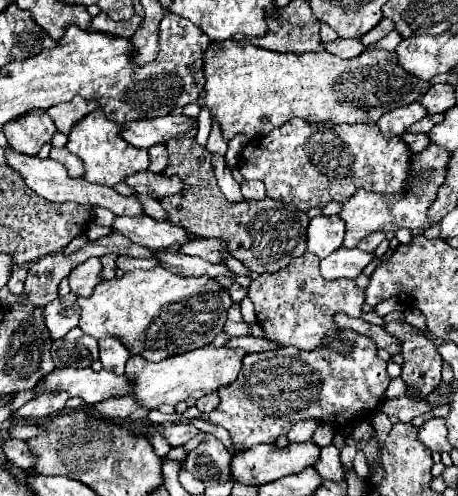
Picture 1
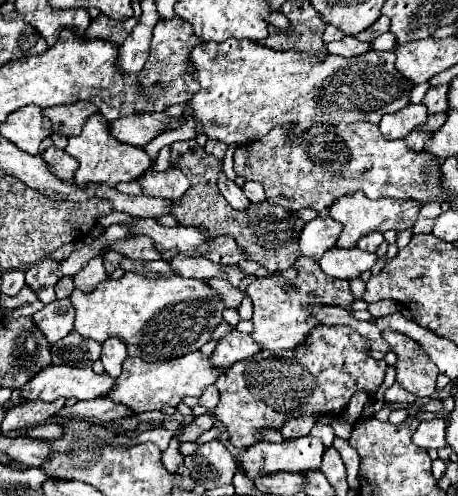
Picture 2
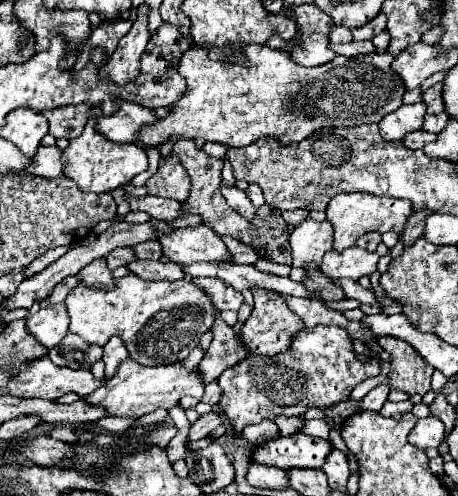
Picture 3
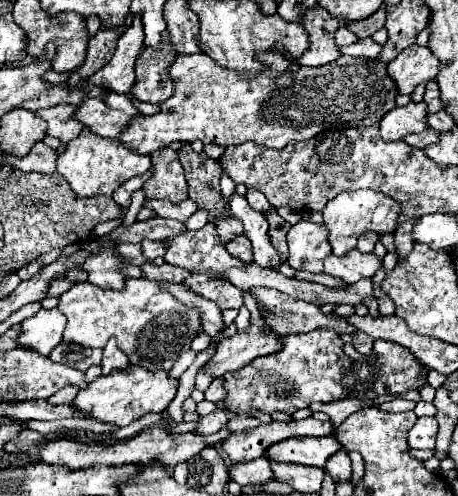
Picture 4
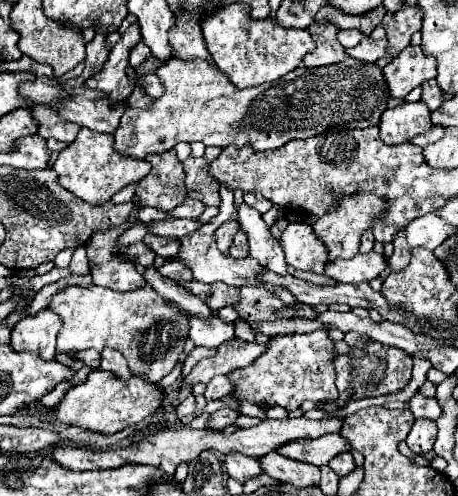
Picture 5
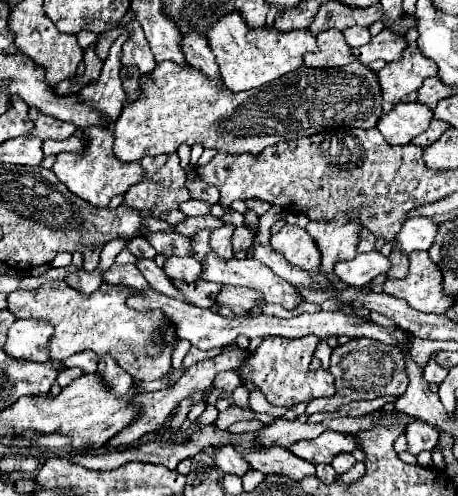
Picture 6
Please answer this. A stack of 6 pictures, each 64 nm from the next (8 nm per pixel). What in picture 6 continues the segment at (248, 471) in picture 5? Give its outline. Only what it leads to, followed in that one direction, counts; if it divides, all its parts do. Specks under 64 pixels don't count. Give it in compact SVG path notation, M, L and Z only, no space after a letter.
M228 444L216 448L214 460L216 460L216 466L218 466L222 472L230 472L230 474L242 476L246 470L250 470L250 464L244 462L244 458L242 458L232 446L228 446Z

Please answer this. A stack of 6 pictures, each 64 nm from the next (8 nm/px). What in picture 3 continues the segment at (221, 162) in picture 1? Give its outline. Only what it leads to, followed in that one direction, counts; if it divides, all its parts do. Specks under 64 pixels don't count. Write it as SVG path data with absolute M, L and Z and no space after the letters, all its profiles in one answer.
M222 186L222 194L224 194L228 206L230 206L232 210L236 210L240 216L244 216L244 218L250 220L250 222L256 218L256 208L252 206L252 202L248 200L248 196L246 196L242 190L238 190L236 186L234 186L234 188Z

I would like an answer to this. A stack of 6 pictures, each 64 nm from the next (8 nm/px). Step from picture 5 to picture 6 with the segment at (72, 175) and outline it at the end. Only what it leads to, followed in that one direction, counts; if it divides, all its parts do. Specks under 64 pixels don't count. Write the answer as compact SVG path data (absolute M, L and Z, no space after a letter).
M92 126L92 128L88 128L86 134L88 134L88 146L86 146L84 156L76 156L72 152L62 152L56 156L52 170L58 176L58 180L62 184L66 184L66 188L70 192L74 192L76 196L80 196L82 200L86 200L88 204L92 204L96 208L106 208L114 196L124 194L130 186L134 186L142 180L142 168L138 162L124 164L124 162L116 160L114 152L112 152L114 136L108 128Z

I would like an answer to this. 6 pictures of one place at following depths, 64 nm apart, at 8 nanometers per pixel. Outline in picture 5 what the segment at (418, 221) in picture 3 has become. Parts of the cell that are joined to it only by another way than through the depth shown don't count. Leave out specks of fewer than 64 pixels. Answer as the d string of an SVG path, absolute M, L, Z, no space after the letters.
M398 232L396 240L392 244L394 244L394 254L388 258L388 264L390 264L392 272L402 272L408 266L408 246L406 246L404 234Z

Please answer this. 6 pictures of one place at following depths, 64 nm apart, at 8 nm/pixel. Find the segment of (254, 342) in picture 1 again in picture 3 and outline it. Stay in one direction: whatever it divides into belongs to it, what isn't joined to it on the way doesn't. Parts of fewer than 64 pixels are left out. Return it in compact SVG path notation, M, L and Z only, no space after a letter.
M214 308L212 318L214 318L214 324L212 324L210 332L212 332L214 340L210 342L210 348L198 366L198 372L200 372L204 384L210 384L212 380L216 380L220 376L220 372L224 368L234 366L236 362L240 362L246 356L246 350L240 346L238 334L224 322L218 308Z

